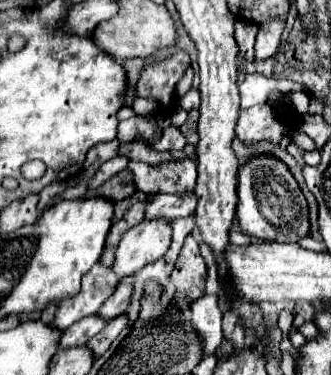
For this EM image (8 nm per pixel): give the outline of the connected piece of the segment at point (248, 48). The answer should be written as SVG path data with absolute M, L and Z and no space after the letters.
M237 19L235 22L234 37L237 39L239 54L247 61L253 61L255 59L254 44L257 31L259 31L259 25L257 23L243 21L243 19Z

